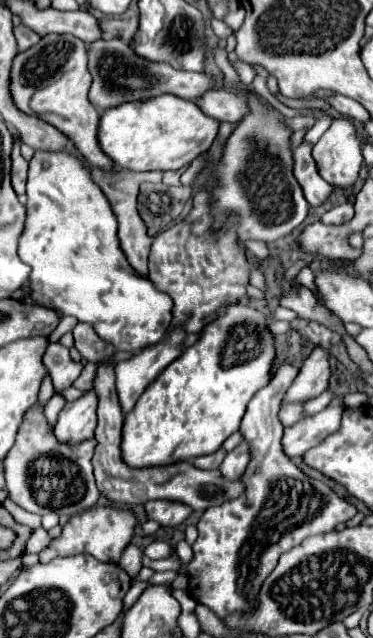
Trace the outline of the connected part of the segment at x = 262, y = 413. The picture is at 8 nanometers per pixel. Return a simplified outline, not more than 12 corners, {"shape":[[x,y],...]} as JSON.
{"shape":[[288,362],[248,402],[246,494],[208,508],[188,590],[256,606],[278,558],[356,514],[282,450]]}

